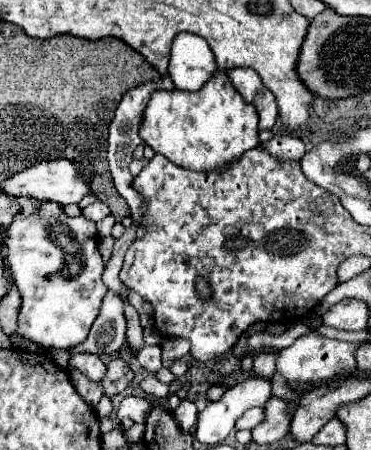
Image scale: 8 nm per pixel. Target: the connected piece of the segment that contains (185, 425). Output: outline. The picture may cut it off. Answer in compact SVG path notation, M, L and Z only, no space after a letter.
M187 399L181 401L181 405L173 413L173 419L175 419L175 423L179 425L181 431L191 433L195 429L195 421L197 421L197 407L195 407L195 403L191 403Z

